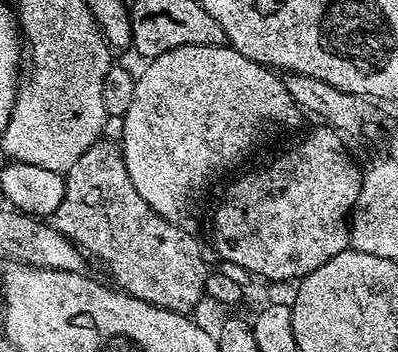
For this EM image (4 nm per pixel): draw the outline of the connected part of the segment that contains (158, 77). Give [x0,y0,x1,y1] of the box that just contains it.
[120,44,300,224]

